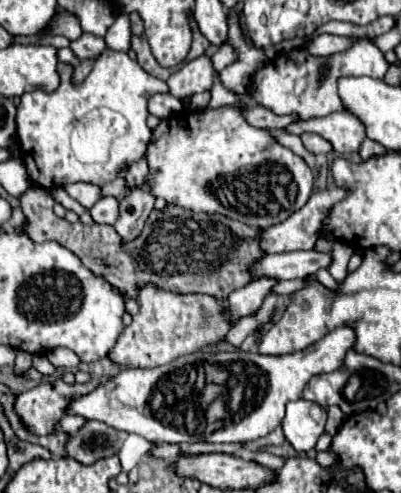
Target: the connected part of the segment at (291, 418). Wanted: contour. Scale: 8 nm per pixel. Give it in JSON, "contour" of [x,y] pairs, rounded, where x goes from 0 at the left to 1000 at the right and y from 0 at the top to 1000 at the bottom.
{"contour":[[[733,811],[713,819],[713,844],[703,852],[708,884],[733,905],[738,917],[768,917],[788,905],[793,888],[808,880],[813,832],[788,815]]]}

